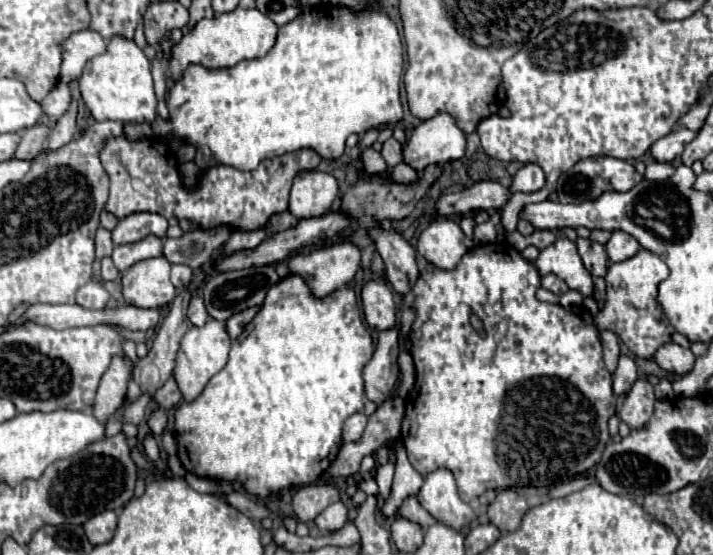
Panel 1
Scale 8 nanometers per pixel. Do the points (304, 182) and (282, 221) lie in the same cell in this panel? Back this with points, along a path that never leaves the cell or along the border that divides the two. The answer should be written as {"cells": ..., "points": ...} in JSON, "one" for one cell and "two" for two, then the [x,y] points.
{"cells":"two","points":[[288,209],[288,211],[291,212],[293,216],[295,216],[295,218],[298,218],[298,220]]}

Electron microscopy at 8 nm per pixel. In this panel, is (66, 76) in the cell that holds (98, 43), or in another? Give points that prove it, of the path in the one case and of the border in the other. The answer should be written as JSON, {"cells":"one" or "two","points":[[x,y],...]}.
{"cells":"one","points":[[78,55]]}

